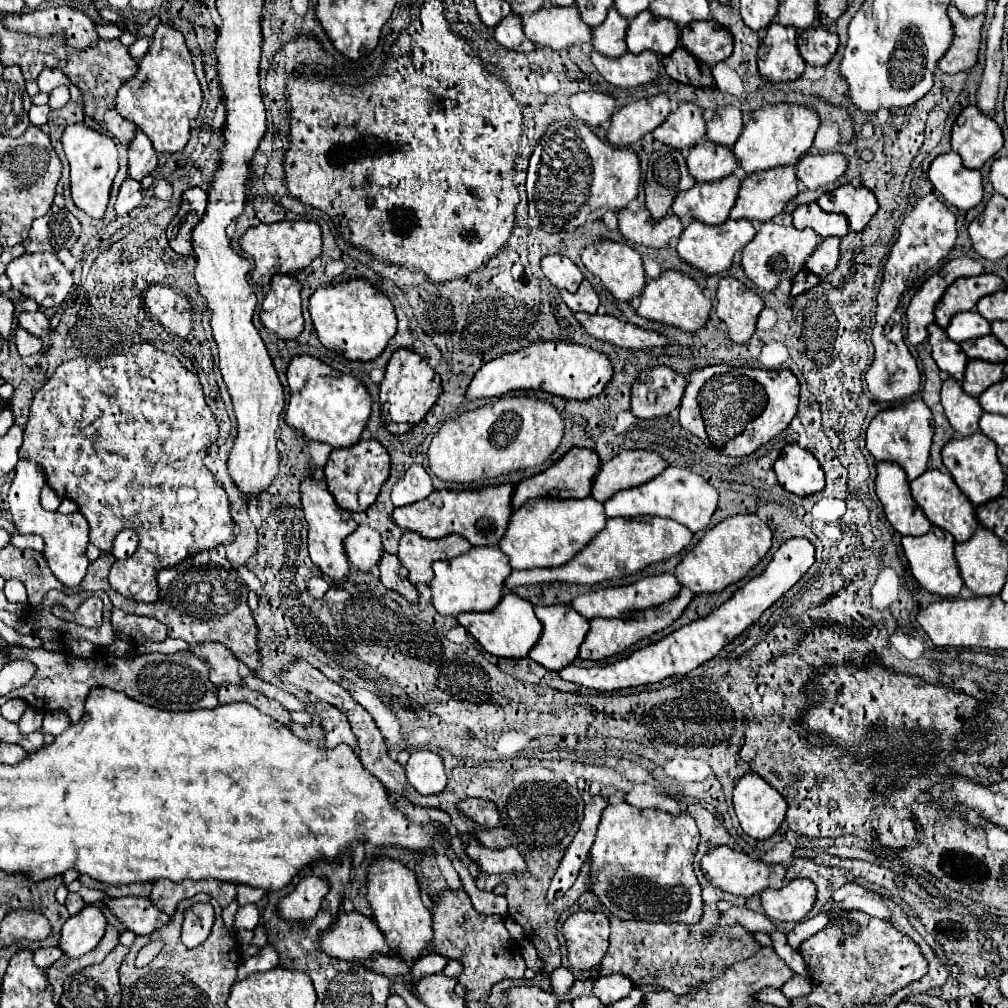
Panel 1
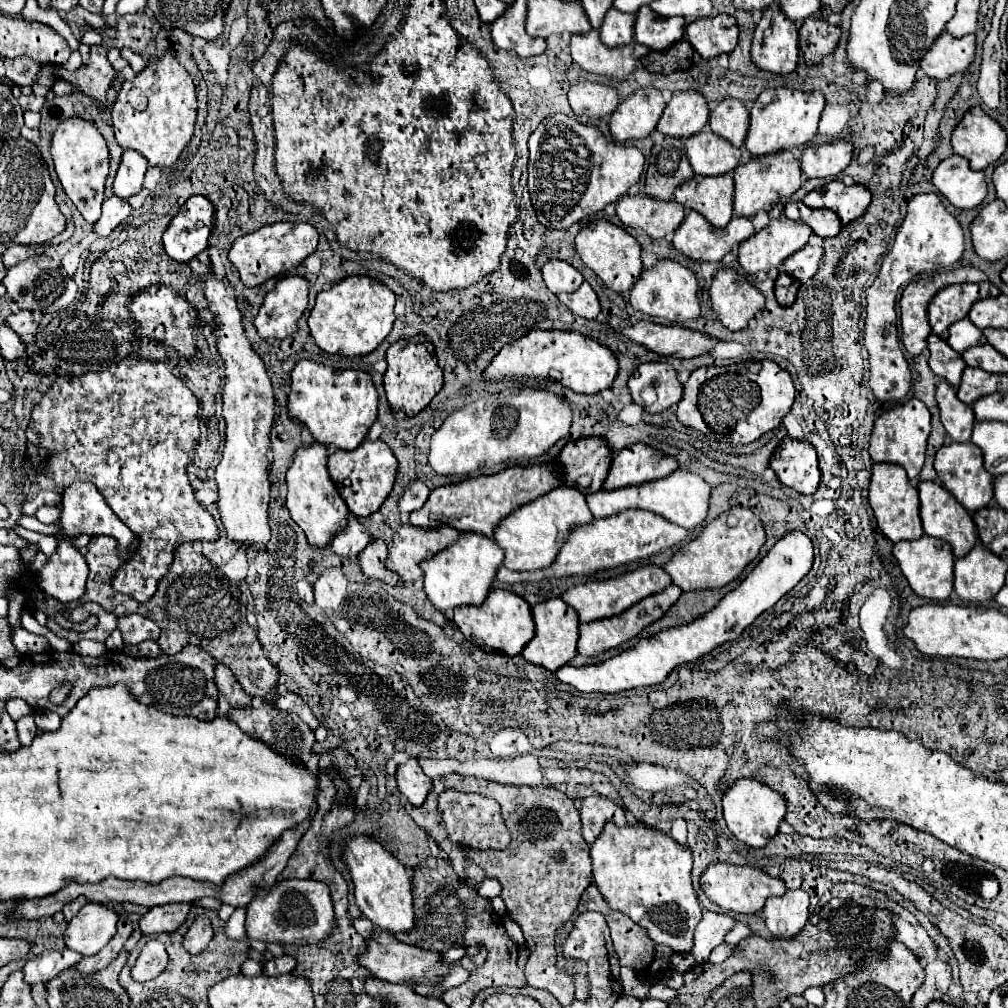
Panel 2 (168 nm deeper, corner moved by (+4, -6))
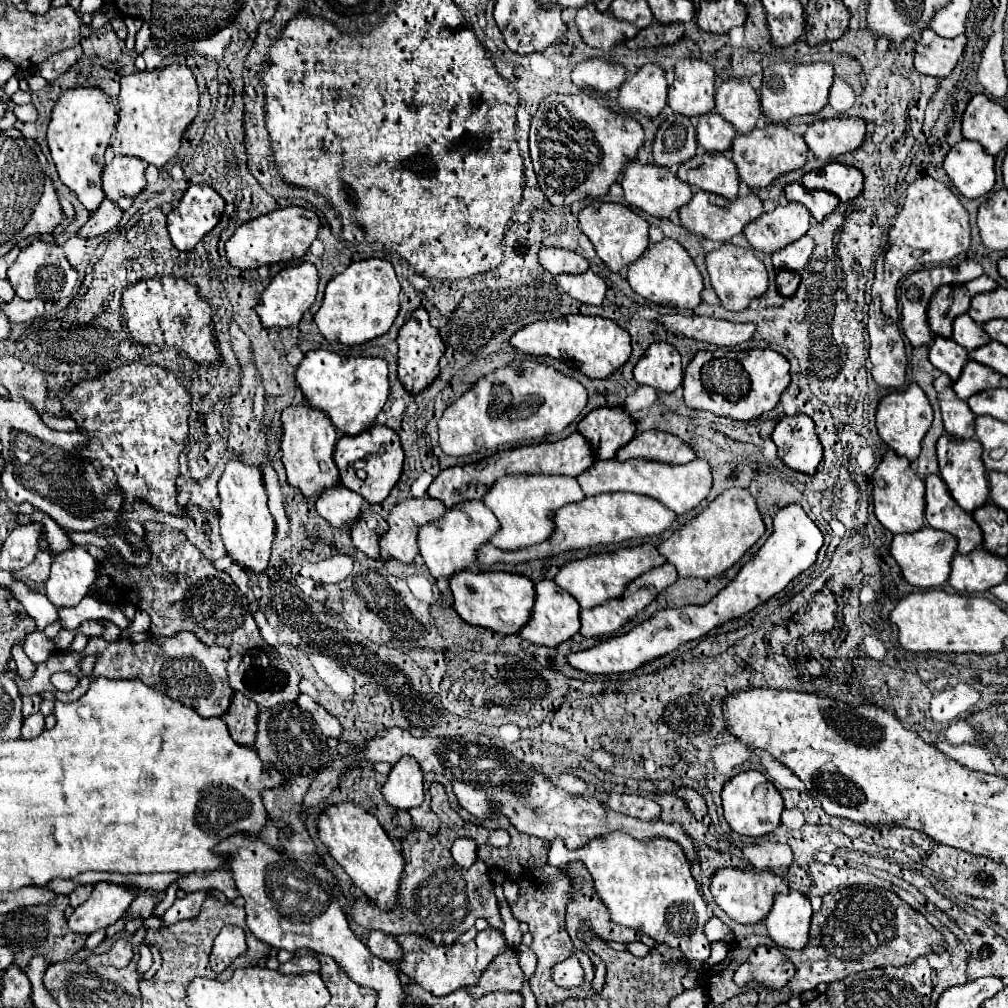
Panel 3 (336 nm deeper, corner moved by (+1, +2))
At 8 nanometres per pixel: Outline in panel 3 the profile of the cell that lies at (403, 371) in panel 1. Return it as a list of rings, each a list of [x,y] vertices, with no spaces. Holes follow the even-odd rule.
[[[424,307],[416,309],[412,313],[412,317],[400,327],[398,345],[400,345],[400,349],[398,349],[398,377],[400,377],[402,385],[406,387],[406,391],[420,393],[438,377],[438,373],[440,373],[438,361],[444,355],[444,343],[438,335],[438,329],[432,327],[430,315]]]

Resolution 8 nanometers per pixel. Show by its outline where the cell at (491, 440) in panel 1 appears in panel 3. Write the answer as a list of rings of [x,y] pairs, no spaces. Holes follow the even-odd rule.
[[[518,359],[492,371],[490,375],[484,375],[470,391],[448,405],[438,421],[440,447],[444,453],[458,457],[472,455],[476,451],[478,435],[488,437],[488,445],[496,441],[496,447],[524,439],[542,441],[546,435],[562,433],[580,415],[586,401],[586,387],[576,379],[550,365],[538,363],[536,359]]]

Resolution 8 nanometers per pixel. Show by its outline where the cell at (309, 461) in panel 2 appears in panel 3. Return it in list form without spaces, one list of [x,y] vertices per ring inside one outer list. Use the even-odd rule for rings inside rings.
[[[290,405],[282,411],[282,437],[280,451],[282,463],[288,473],[288,483],[298,487],[306,497],[316,497],[322,489],[334,487],[338,483],[338,469],[334,463],[334,447],[336,447],[336,427],[320,409],[312,409],[312,405]]]

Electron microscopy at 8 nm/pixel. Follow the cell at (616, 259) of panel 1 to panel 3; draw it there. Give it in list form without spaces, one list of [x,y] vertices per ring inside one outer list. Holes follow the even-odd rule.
[[[592,203],[580,211],[580,229],[592,241],[598,257],[614,273],[634,263],[648,249],[648,223],[630,207],[620,203]]]

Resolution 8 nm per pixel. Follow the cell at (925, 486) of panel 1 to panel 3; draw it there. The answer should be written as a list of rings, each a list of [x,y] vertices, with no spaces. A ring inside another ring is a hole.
[[[938,475],[926,477],[924,517],[930,527],[948,531],[958,541],[958,553],[970,553],[982,545],[982,531],[970,513],[960,509],[946,483]]]

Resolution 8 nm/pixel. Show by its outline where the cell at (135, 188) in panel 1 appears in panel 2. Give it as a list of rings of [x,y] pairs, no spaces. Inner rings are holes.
[[[115,195],[105,199],[103,203],[103,213],[99,217],[99,221],[95,223],[95,231],[101,235],[101,237],[107,237],[117,225],[121,225],[131,213],[131,205],[125,201],[125,199],[117,199]]]

